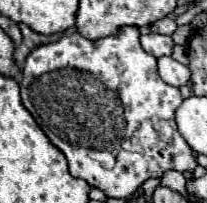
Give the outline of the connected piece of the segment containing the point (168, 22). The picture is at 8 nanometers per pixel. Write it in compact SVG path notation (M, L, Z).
M163 18L163 20L159 20L159 22L155 22L155 24L151 26L151 32L165 34L165 36L171 36L175 30L177 30L177 24L175 24L175 20L171 20L171 18Z

